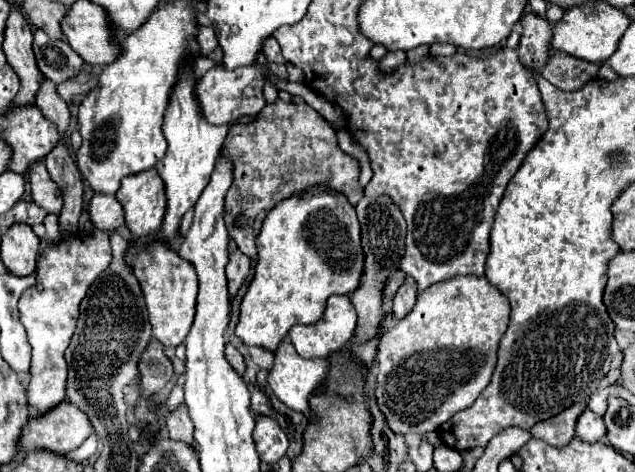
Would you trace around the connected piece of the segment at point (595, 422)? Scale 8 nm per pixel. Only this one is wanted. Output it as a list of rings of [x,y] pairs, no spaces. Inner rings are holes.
[[[585,408],[581,412],[581,416],[577,418],[575,432],[579,438],[585,438],[585,442],[599,442],[599,440],[603,440],[607,430],[603,426],[603,418],[597,416],[595,412],[591,412],[589,408]]]

